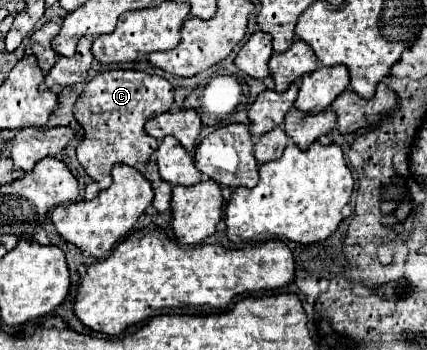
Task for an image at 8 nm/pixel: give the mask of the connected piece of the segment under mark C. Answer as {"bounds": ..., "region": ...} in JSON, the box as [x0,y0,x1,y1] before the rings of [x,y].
{"bounds":[73,69,171,189],"region":[[[113,69],[99,73],[85,85],[85,91],[79,95],[73,107],[73,115],[85,131],[83,141],[77,145],[77,159],[101,189],[107,189],[111,185],[111,167],[115,163],[135,167],[137,163],[145,163],[155,153],[159,141],[149,137],[143,125],[147,123],[147,119],[169,111],[171,103],[171,83],[143,71]]]}

